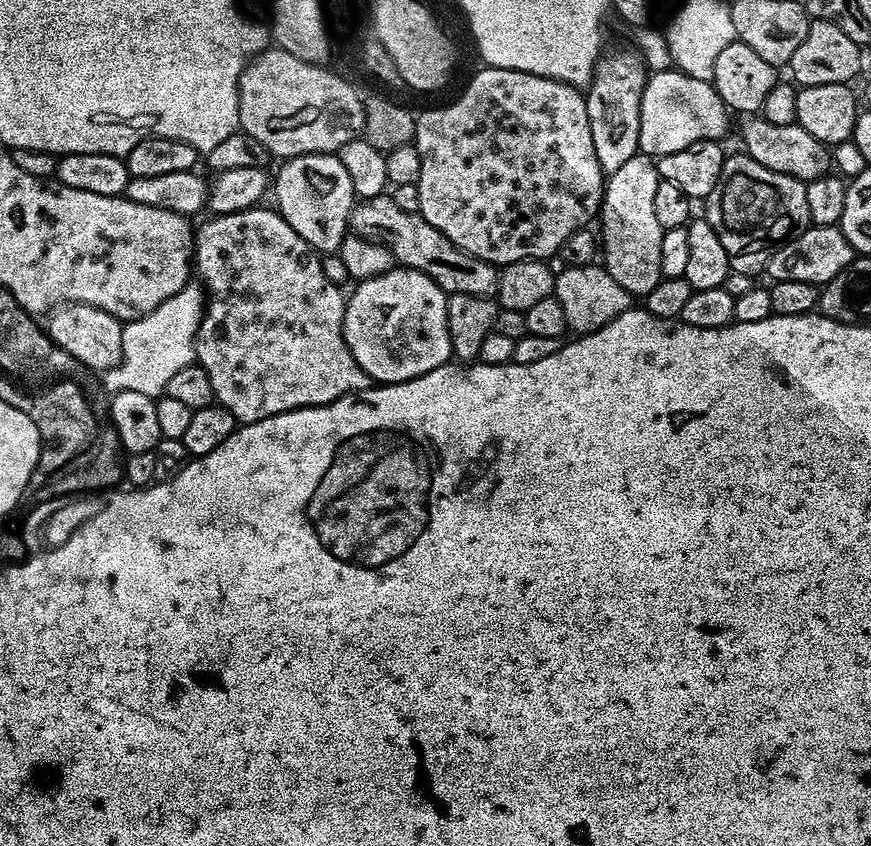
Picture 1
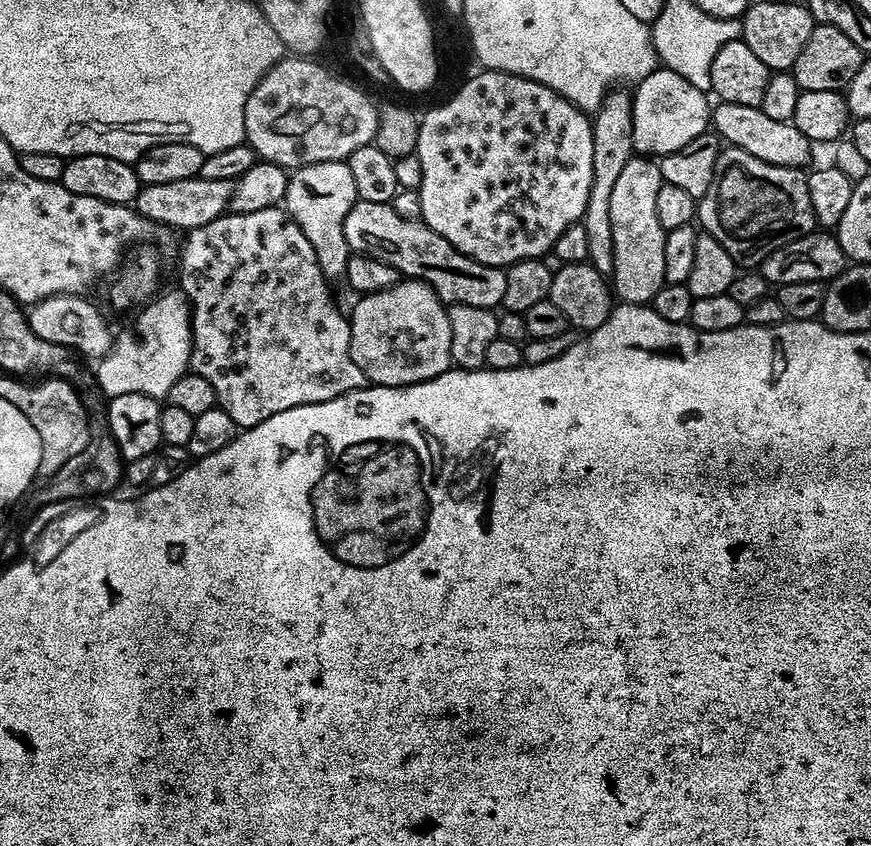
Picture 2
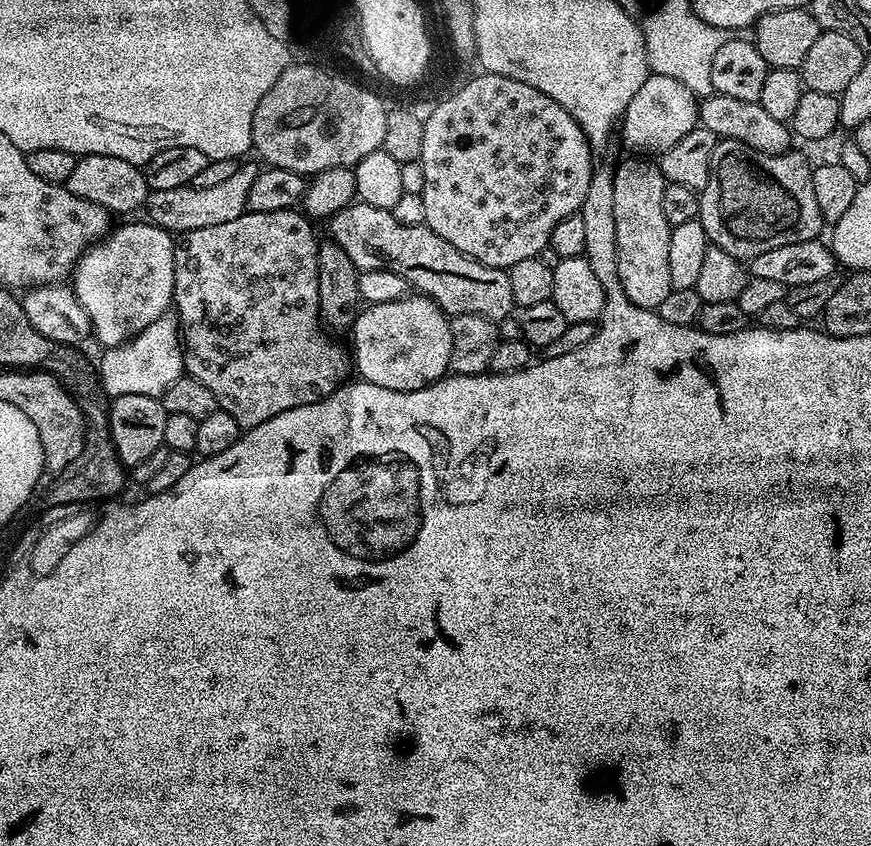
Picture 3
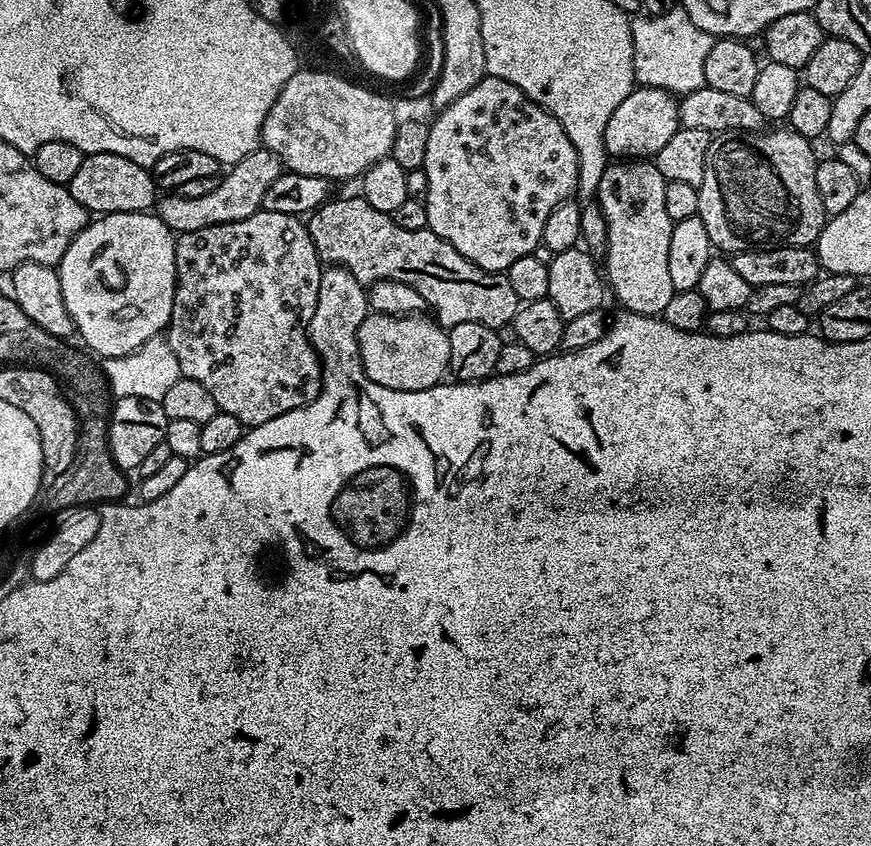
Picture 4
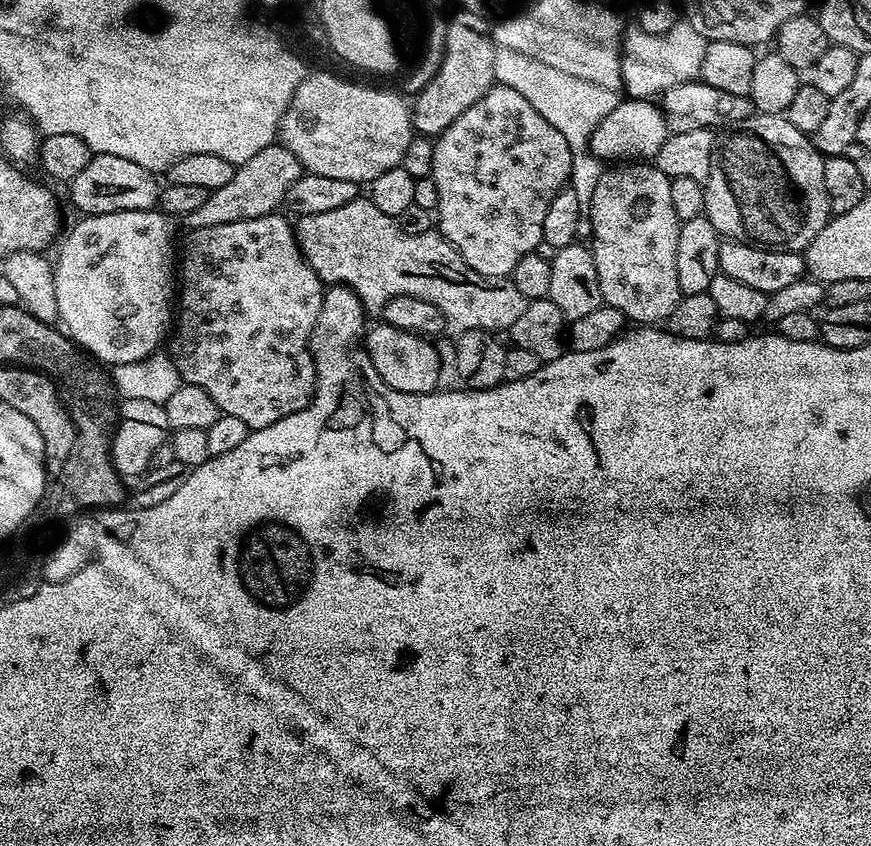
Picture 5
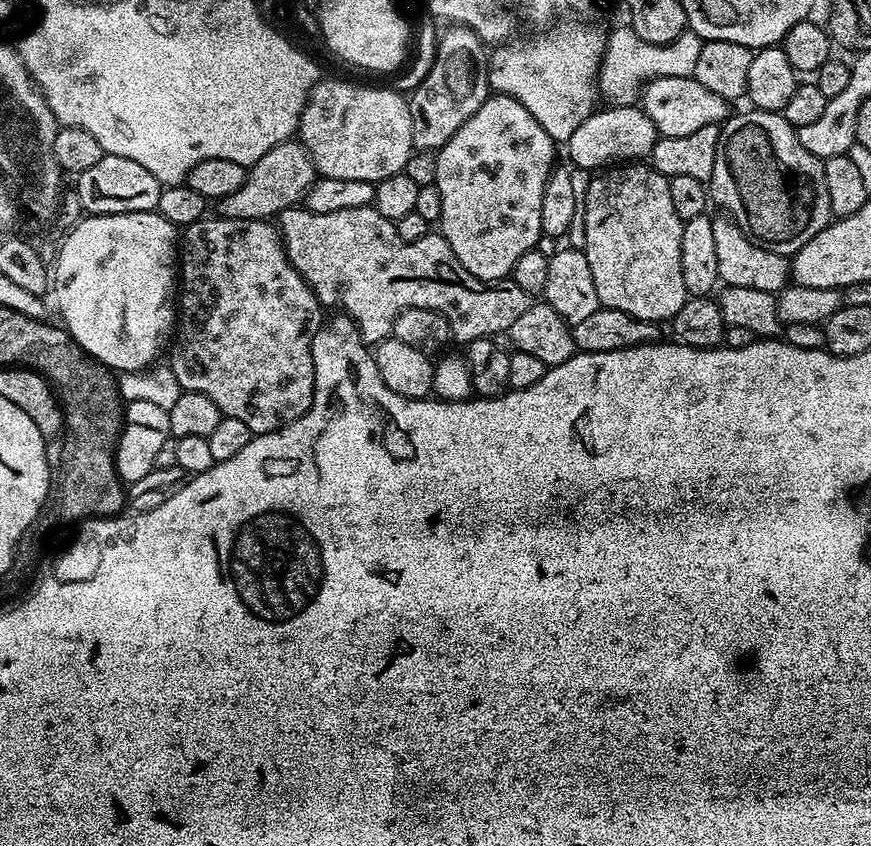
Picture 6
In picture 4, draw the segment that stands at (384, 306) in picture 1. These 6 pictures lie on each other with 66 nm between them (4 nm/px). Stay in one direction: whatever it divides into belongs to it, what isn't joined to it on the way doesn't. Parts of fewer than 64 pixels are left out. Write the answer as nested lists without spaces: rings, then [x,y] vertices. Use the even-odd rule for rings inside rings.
[[[370,314],[362,322],[362,326],[358,326],[356,341],[364,373],[374,382],[378,382],[378,386],[386,386],[390,390],[399,392],[426,390],[441,383],[449,371],[448,333],[435,319],[427,320],[424,314],[411,316]]]

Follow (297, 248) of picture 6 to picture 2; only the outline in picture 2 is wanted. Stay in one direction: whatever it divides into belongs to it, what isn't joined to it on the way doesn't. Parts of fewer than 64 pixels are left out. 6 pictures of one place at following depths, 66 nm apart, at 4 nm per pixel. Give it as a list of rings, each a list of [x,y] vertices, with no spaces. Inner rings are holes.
[[[357,199],[356,205],[350,210],[350,214],[346,214],[344,233],[349,249],[355,255],[369,256],[375,260],[381,260],[390,266],[394,266],[394,270],[399,272],[401,277],[421,280],[422,283],[429,284],[445,305],[461,304],[462,306],[478,306],[479,308],[493,310],[499,309],[503,305],[504,295],[506,294],[505,269],[483,264],[466,254],[462,254],[454,246],[450,246],[450,242],[446,242],[446,238],[442,238],[442,234],[430,230],[430,226],[425,224],[423,220],[407,220],[399,214],[394,214],[391,204]]]

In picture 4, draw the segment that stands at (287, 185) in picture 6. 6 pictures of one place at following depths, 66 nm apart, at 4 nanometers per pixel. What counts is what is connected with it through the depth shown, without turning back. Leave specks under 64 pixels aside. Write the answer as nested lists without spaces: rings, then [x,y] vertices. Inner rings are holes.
[[[259,146],[236,164],[231,165],[220,176],[218,186],[210,194],[199,198],[186,198],[179,194],[164,194],[159,197],[155,205],[155,215],[171,232],[193,232],[206,230],[206,226],[218,226],[226,222],[242,222],[242,218],[250,218],[250,214],[261,211],[266,190],[274,186],[274,178],[278,178],[282,171],[279,158],[269,148]]]

